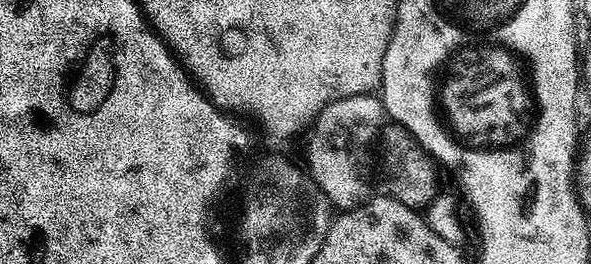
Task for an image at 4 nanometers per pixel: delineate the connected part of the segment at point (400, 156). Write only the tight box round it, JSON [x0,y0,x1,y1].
[375,122,439,210]

